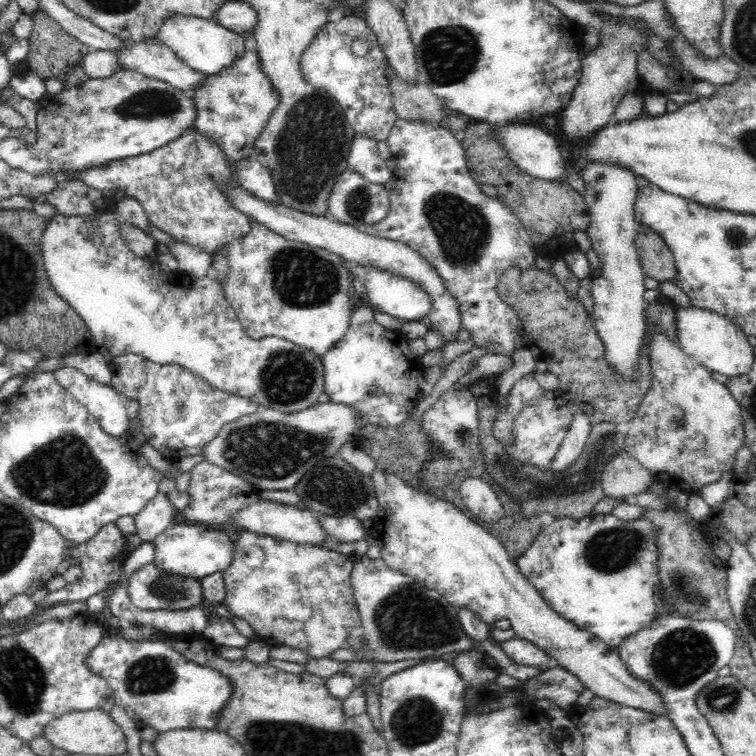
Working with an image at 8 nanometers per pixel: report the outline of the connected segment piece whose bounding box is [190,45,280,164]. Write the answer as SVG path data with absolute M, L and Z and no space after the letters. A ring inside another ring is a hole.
M251 45L242 58L219 74L208 75L208 78L202 80L202 86L190 93L198 111L193 129L212 142L217 142L221 146L221 153L234 164L252 157L255 138L258 138L263 126L266 126L276 106L280 104L270 78L262 73L258 51Z

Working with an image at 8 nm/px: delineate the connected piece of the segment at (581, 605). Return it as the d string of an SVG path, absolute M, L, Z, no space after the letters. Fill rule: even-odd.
M591 514L585 518L554 519L550 526L544 526L534 543L515 561L519 571L540 592L542 599L562 618L574 623L580 630L590 631L604 641L609 648L617 646L642 627L649 627L655 614L674 610L667 608L660 595L658 581L658 533L648 519L633 519L622 522L613 514Z

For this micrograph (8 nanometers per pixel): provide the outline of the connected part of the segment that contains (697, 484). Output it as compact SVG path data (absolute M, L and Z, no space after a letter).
M658 327L648 329L647 358L650 361L650 388L646 391L635 417L629 421L630 429L624 450L630 453L654 478L666 486L678 485L686 492L699 492L706 484L716 482L722 474L732 473L736 452L745 444L741 408L725 384L716 382L708 369L690 358L678 344Z

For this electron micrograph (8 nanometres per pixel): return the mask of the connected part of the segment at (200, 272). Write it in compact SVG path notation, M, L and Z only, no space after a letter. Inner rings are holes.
M150 226L150 232L157 244L165 243L169 246L168 254L178 261L180 272L195 279L206 276L213 261L210 254L180 242L154 226Z

